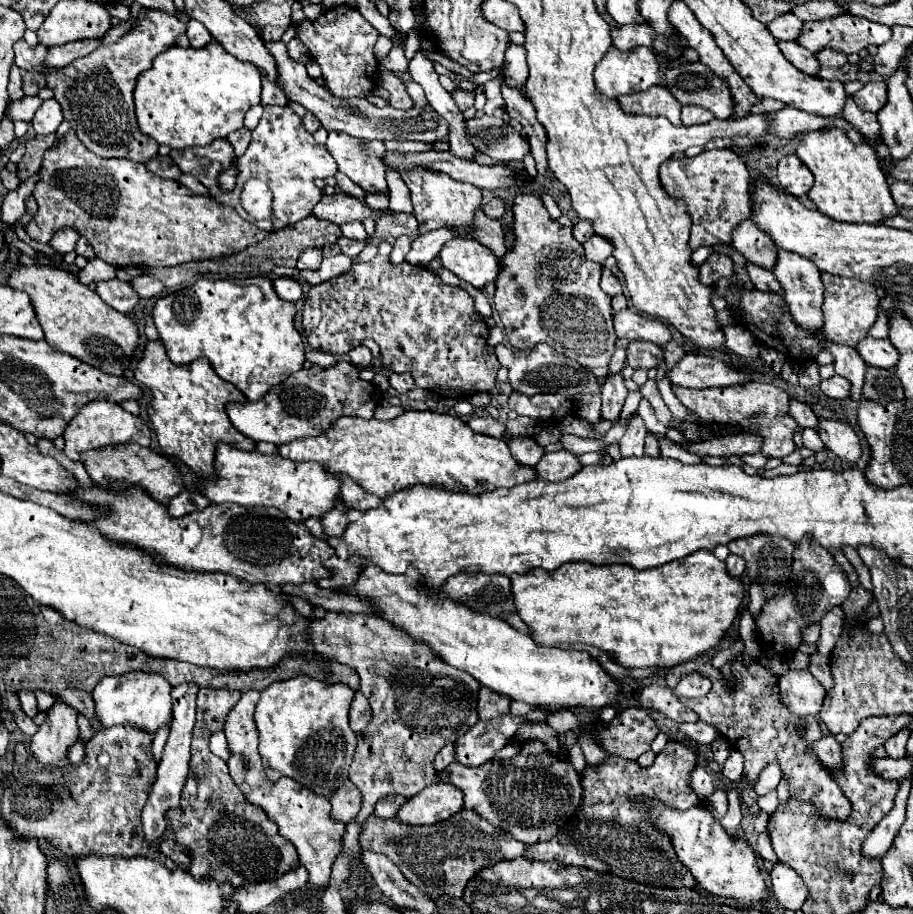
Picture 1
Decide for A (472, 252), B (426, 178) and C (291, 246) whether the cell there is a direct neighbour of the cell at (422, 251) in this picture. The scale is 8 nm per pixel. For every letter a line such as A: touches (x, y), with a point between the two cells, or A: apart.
A: touches (443, 244)
B: touches (438, 229)
C: apart

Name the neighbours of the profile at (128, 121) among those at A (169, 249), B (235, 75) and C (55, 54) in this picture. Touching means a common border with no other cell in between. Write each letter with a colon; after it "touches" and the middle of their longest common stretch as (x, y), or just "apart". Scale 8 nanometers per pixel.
A: touches (98, 155)
B: touches (133, 100)
C: touches (74, 61)

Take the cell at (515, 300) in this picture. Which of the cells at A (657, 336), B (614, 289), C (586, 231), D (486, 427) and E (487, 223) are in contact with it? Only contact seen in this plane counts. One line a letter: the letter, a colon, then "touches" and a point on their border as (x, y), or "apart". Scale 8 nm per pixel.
A: touches (613, 326)
B: touches (601, 286)
C: touches (575, 238)
D: apart
E: touches (503, 258)

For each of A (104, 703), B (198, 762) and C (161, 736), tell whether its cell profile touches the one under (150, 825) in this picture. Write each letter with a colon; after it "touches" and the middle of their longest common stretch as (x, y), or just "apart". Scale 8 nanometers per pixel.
A: touches (172, 702)
B: touches (188, 763)
C: touches (165, 743)

